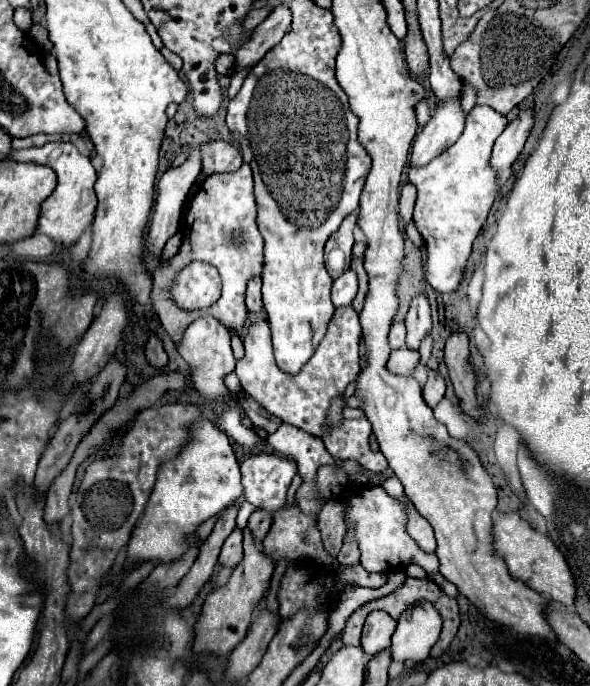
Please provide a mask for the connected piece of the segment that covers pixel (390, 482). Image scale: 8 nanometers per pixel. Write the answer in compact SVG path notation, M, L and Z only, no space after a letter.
M396 477L386 479L382 485L384 485L384 489L386 489L390 495L394 495L396 499L400 499L400 501L404 501L404 503L406 503L406 499L408 499L408 497L402 493L402 485L400 485L400 481L398 481Z

